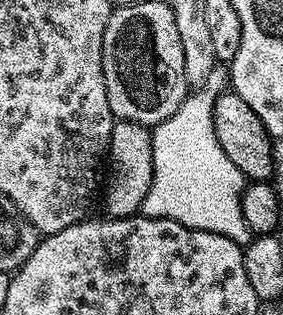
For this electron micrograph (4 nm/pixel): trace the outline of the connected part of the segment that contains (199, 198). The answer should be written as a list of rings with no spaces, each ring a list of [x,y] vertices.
[[[216,67],[204,85],[188,92],[172,117],[154,126],[151,134],[153,183],[141,213],[144,217],[164,217],[185,227],[213,231],[244,246],[253,236],[245,223],[245,215],[241,215],[245,178],[237,167],[233,167],[229,155],[221,151],[217,131],[213,131],[215,100],[228,85],[228,70]]]

